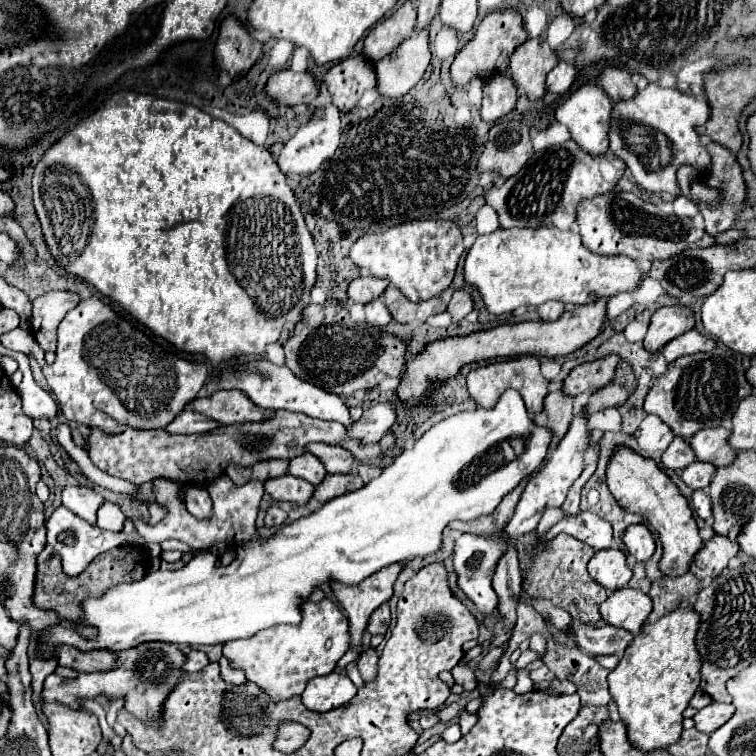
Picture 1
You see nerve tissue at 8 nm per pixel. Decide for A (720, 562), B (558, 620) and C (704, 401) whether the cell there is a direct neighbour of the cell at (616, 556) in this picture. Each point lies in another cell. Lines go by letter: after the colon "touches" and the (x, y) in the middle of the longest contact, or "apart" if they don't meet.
A: apart
B: apart
C: apart

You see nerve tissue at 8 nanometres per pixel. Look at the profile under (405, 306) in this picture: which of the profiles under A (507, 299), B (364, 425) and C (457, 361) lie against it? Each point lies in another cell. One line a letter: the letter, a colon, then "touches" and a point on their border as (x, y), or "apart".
A: apart
B: apart
C: apart

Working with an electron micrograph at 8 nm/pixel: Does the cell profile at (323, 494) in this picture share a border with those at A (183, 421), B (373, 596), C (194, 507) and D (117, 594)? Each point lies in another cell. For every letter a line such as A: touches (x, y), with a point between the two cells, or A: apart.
A: apart
B: apart
C: apart
D: touches (345, 493)

